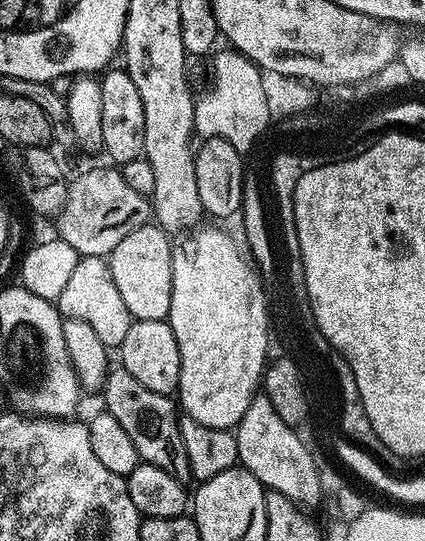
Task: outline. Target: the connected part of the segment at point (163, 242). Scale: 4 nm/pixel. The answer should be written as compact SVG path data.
M149 222L127 234L107 257L114 286L126 302L133 320L167 320L172 293L172 246L165 229Z

